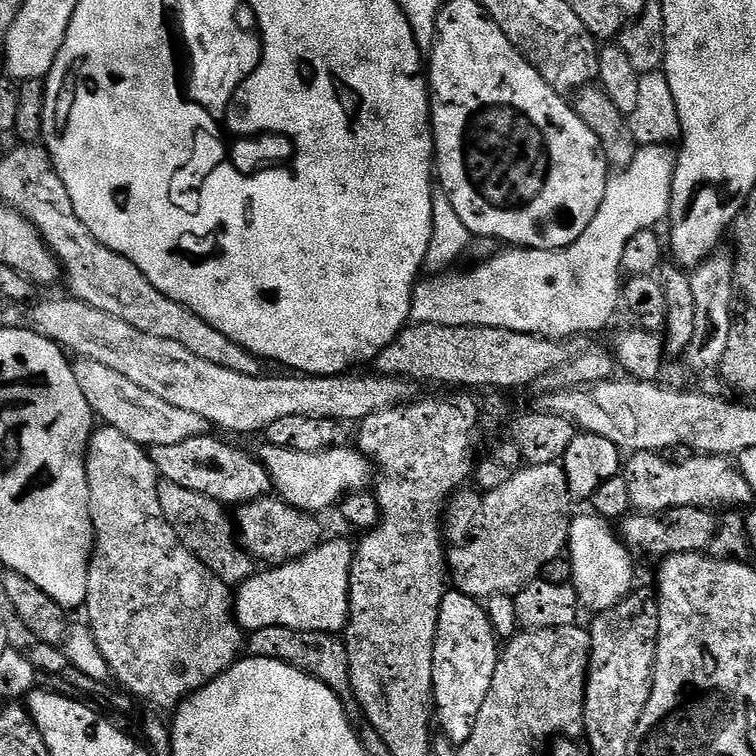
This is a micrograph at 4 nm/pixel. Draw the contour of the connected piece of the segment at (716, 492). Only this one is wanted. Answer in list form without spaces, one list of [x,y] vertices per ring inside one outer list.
[[[633,452],[623,461],[622,475],[630,490],[630,502],[637,513],[667,512],[670,508],[707,508],[709,510],[727,509],[729,506],[748,506],[753,503],[754,493],[740,472],[739,467],[732,468],[723,456],[694,454],[690,462],[671,464],[663,455],[654,452]]]

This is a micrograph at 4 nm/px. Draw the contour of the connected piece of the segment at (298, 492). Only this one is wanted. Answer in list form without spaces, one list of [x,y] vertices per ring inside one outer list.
[[[267,442],[261,445],[258,459],[270,474],[275,495],[299,512],[321,514],[331,504],[332,507],[339,505],[349,492],[367,489],[374,476],[374,468],[368,457],[352,446],[333,446],[321,452],[298,454],[298,450],[282,450]]]

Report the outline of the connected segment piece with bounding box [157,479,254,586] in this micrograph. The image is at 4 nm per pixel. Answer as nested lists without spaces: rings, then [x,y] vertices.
[[[161,479],[157,492],[158,502],[162,504],[162,514],[166,518],[166,522],[170,522],[174,534],[178,534],[178,538],[184,543],[186,550],[190,550],[212,573],[218,578],[222,578],[224,584],[239,586],[254,575],[254,561],[240,547],[233,517],[225,505],[220,504],[214,498],[206,498],[206,494],[198,494],[198,490],[186,490],[186,486],[177,486],[176,483],[165,479]]]

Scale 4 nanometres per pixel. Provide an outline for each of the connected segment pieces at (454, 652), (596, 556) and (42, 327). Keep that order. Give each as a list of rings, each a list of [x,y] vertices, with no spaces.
[[[445,591],[438,610],[438,634],[434,638],[432,703],[435,727],[452,744],[464,744],[474,731],[474,722],[478,722],[482,702],[490,694],[490,682],[494,682],[494,670],[500,661],[502,648],[496,643],[498,637],[492,631],[487,607],[475,596]]]
[[[576,514],[572,516],[572,525],[568,531],[566,557],[572,565],[570,583],[573,590],[576,591],[576,597],[580,599],[581,605],[585,609],[589,608],[589,613],[595,614],[610,610],[610,606],[618,606],[618,602],[622,602],[628,596],[628,593],[633,591],[632,579],[635,578],[636,572],[632,569],[634,557],[620,540],[617,529],[609,521],[598,515],[587,515],[578,516]]]
[[[75,298],[68,300],[44,300],[41,304],[33,303],[31,327],[39,336],[44,336],[59,344],[75,357],[84,360],[102,362],[102,366],[110,366],[117,374],[122,374],[134,382],[134,386],[142,386],[142,390],[150,390],[150,394],[162,398],[162,402],[170,402],[170,406],[178,406],[178,410],[190,410],[201,418],[206,418],[209,425],[225,428],[228,432],[263,433],[270,422],[278,422],[278,418],[287,418],[293,414],[303,414],[305,418],[326,418],[343,422],[353,420],[359,422],[378,410],[393,408],[399,404],[407,404],[417,399],[417,385],[403,376],[356,376],[360,374],[341,374],[338,376],[306,376],[303,374],[284,374],[288,376],[247,376],[234,374],[234,370],[226,370],[222,366],[214,366],[214,362],[206,362],[198,358],[198,354],[190,354],[186,346],[178,342],[170,342],[166,338],[154,338],[154,334],[142,334],[142,330],[134,330],[130,322],[122,322],[122,318],[114,318],[114,314],[106,314],[94,306]]]

